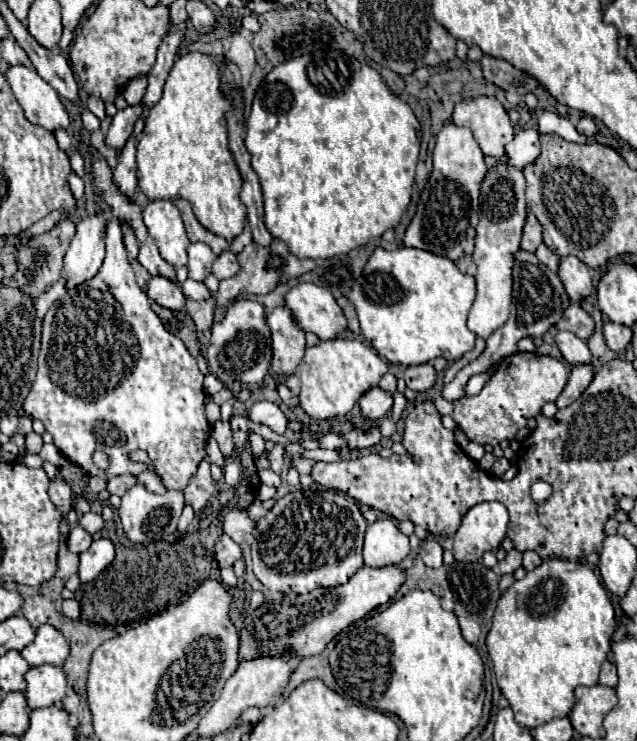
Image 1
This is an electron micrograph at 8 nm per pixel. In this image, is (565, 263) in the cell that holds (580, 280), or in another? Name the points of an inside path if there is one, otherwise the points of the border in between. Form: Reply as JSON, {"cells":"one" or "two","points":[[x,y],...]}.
{"cells":"one","points":[[573,271]]}

